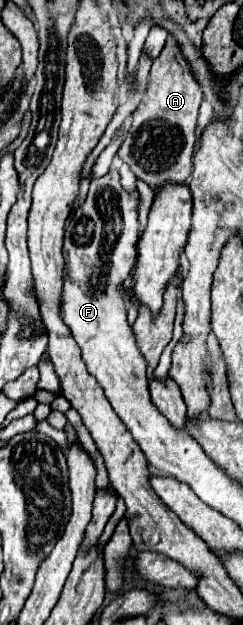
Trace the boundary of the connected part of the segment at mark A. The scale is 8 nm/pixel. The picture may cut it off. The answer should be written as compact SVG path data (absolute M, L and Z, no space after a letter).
M168 38L162 54L152 64L146 96L132 114L132 126L118 150L120 160L126 162L136 178L144 180L154 192L158 192L164 182L184 184L192 174L192 154L196 142L194 130L200 102L202 90L174 38Z

